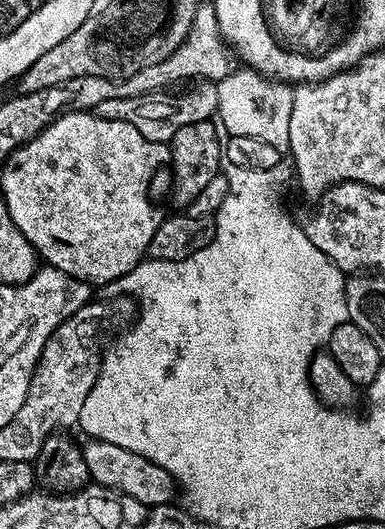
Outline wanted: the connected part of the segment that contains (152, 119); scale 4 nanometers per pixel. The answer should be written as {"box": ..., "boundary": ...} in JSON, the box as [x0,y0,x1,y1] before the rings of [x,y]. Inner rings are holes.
{"box":[94,81,218,143],"boundary":[[[201,81],[185,89],[188,89],[185,93],[161,91],[126,99],[106,99],[106,103],[98,103],[94,111],[102,119],[118,119],[122,123],[130,123],[130,127],[138,127],[146,139],[168,143],[175,133],[182,131],[182,127],[190,123],[212,121],[217,116],[218,91],[213,82]]]}

